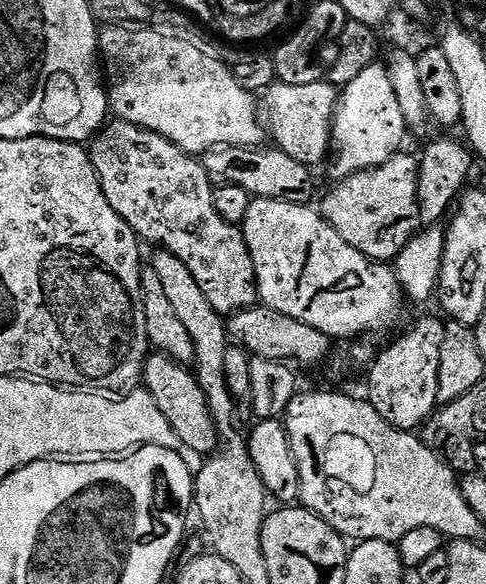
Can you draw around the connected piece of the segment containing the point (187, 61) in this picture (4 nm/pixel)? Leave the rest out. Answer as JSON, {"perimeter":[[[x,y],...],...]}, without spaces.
{"perimeter":[[[111,24],[99,30],[99,53],[102,65],[105,67],[105,85],[107,87],[107,100],[110,113],[120,122],[132,122],[149,132],[157,132],[161,136],[165,136],[165,140],[177,144],[177,148],[181,148],[187,154],[202,156],[207,150],[216,150],[218,146],[262,147],[264,145],[265,130],[261,125],[260,119],[257,117],[256,95],[252,91],[241,89],[233,76],[230,65],[219,59],[205,56],[200,49],[193,48],[192,44],[176,40],[170,32],[163,31],[162,34],[161,31],[150,30],[149,27],[150,25],[147,24]]]}

